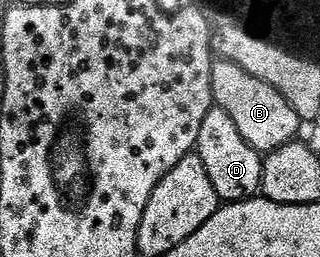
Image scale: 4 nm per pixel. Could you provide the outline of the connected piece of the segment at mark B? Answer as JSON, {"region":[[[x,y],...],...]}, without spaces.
{"region":[[[215,60],[212,71],[212,91],[214,92],[214,104],[217,108],[228,111],[232,115],[232,123],[236,123],[240,135],[244,135],[246,142],[260,154],[271,153],[299,136],[300,122],[296,111],[264,79],[256,79],[256,75],[250,75],[231,61]]]}

